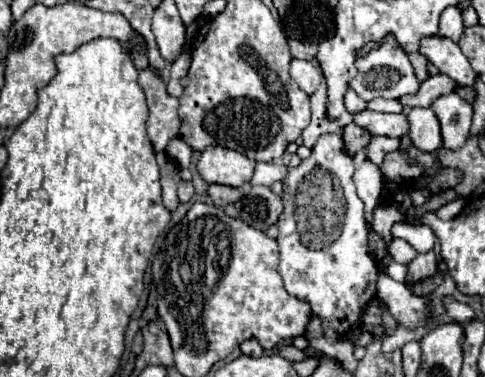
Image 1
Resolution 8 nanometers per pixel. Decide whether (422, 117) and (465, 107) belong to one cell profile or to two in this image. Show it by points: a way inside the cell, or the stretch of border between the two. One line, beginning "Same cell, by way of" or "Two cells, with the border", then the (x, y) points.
Two cells, with the border (431, 107), (433, 107), (433, 111), (436, 113), (436, 116), (440, 121), (443, 142), (442, 147)

